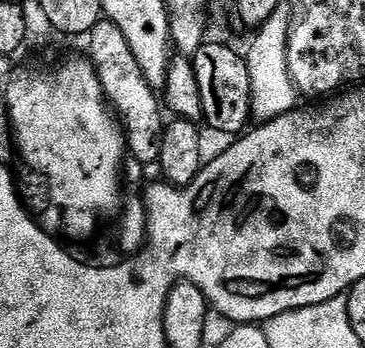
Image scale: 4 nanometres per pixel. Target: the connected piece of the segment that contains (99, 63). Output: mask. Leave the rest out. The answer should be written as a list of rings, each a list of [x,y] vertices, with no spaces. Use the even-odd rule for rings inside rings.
[[[103,20],[93,26],[88,35],[90,54],[88,60],[94,66],[107,103],[124,127],[124,137],[129,157],[138,162],[157,163],[161,152],[162,133],[164,131],[164,106],[156,90],[150,86],[140,70],[139,61],[132,54],[127,37],[116,24]]]

